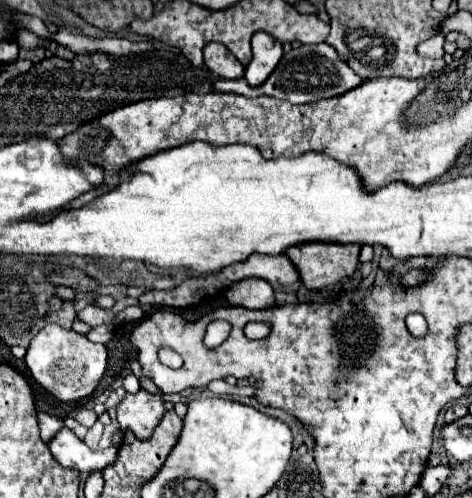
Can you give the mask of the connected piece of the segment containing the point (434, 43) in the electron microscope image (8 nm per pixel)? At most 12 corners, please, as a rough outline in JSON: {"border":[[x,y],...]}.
{"border":[[445,36],[421,42],[417,52],[427,58],[443,58]]}

